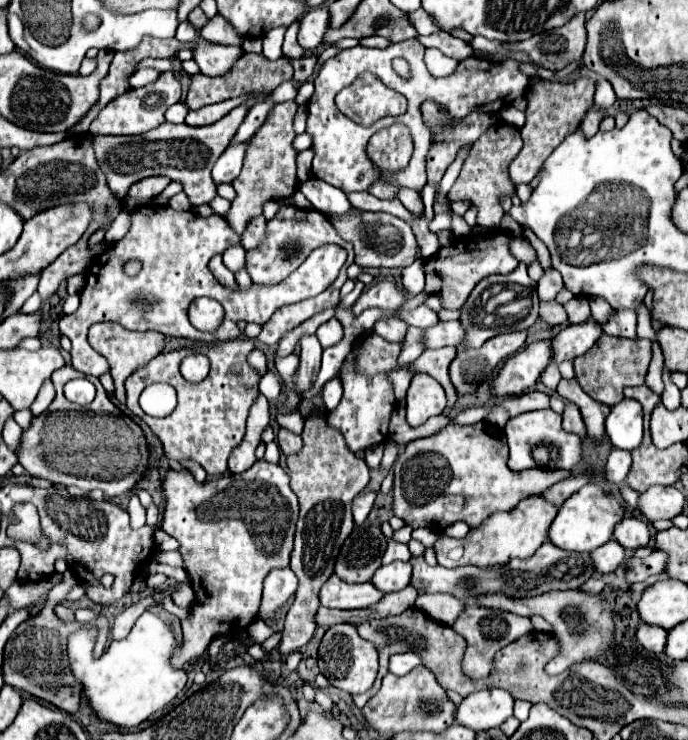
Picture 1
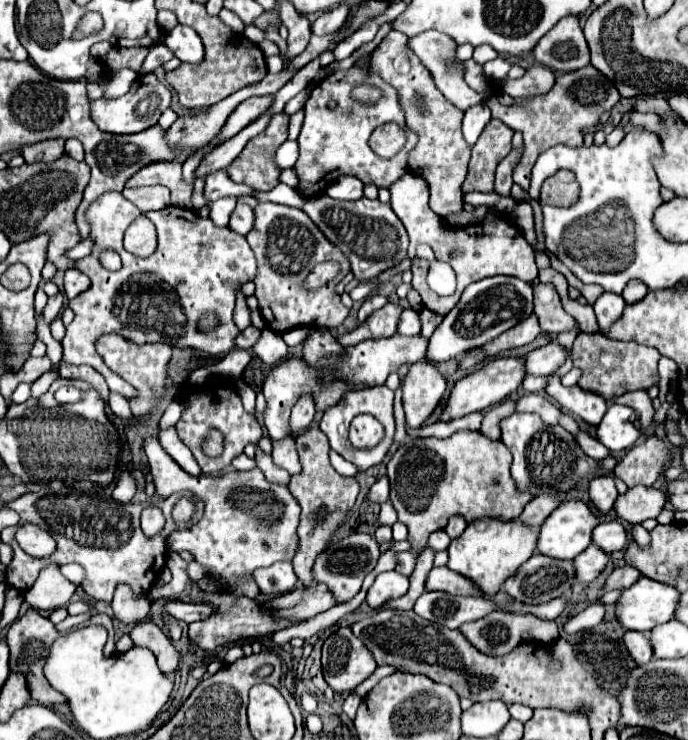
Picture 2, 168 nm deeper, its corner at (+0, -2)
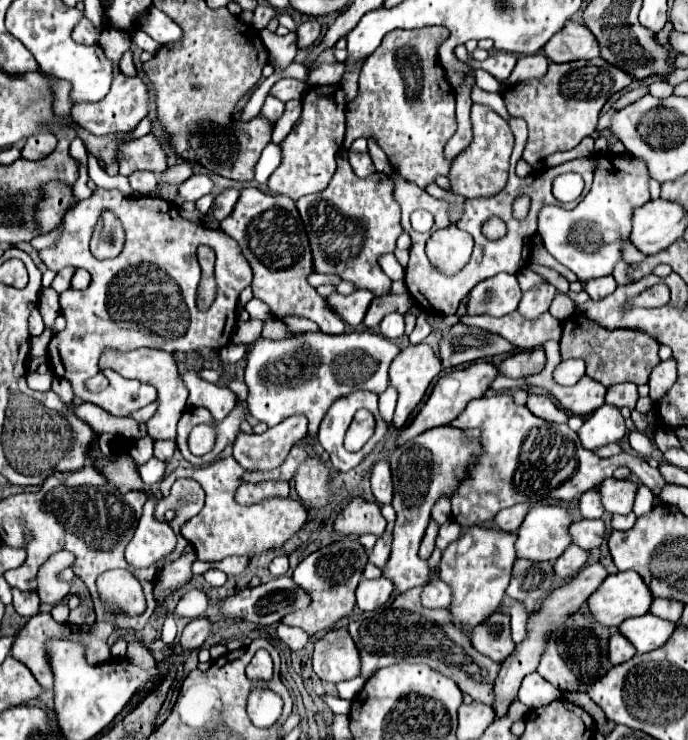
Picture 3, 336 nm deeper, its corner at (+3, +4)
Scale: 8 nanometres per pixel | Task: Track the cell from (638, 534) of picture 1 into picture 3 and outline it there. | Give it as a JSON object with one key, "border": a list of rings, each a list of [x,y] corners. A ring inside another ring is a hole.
{"border":[[[598,519],[598,521],[578,521],[578,523],[572,523],[568,527],[568,535],[572,537],[572,543],[578,545],[580,549],[584,551],[590,551],[590,549],[596,549],[600,547],[602,539],[604,539],[604,523]]]}

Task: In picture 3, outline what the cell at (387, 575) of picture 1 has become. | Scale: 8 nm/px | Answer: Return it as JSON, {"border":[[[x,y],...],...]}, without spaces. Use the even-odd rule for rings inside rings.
{"border":[[[378,577],[378,579],[370,579],[370,581],[364,579],[364,581],[360,581],[360,585],[356,589],[356,605],[362,611],[374,611],[390,599],[392,591],[394,591],[394,585],[386,577]]]}

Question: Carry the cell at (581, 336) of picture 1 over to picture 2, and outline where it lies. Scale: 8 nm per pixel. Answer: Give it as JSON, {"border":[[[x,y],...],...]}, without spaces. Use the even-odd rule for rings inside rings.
{"border":[[[557,341],[547,343],[545,347],[539,347],[525,357],[525,369],[529,375],[549,375],[557,371],[569,357],[569,351],[559,345]]]}

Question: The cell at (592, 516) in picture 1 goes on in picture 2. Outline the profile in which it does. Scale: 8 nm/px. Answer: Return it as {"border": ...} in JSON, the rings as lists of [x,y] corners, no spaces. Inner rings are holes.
{"border":[[[571,499],[561,503],[541,525],[539,541],[537,541],[537,551],[555,559],[575,559],[579,553],[583,553],[593,539],[593,529],[599,525],[599,515],[589,509],[587,503]]]}

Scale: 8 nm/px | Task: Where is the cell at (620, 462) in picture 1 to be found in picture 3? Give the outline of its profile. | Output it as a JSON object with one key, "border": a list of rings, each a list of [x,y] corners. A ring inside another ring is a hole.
{"border":[[[596,489],[586,491],[580,497],[580,513],[584,519],[600,519],[604,513],[604,507],[600,507],[600,495],[596,495]]]}

